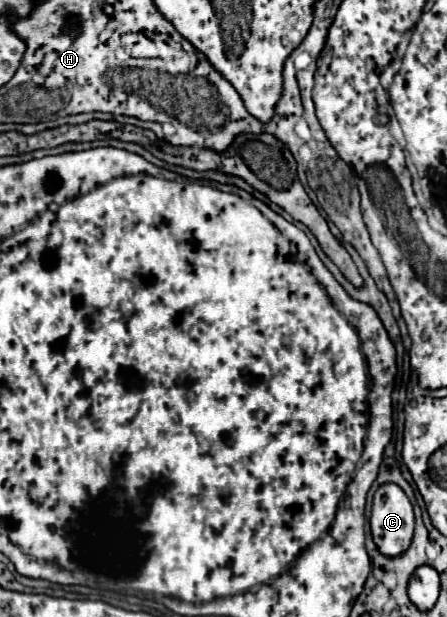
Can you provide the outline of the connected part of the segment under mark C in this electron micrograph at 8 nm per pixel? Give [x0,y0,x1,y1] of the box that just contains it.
[371,484,413,556]

